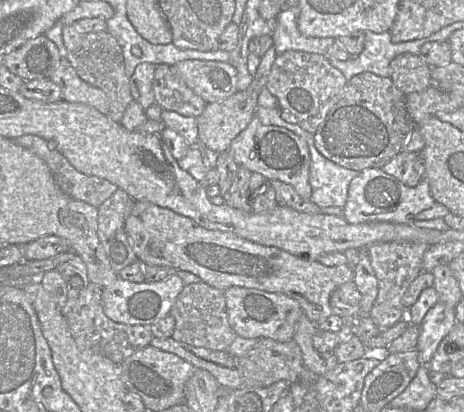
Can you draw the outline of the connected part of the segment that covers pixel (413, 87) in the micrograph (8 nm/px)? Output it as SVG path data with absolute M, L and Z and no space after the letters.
M402 53L390 62L390 78L405 95L431 86L431 68L420 54Z

